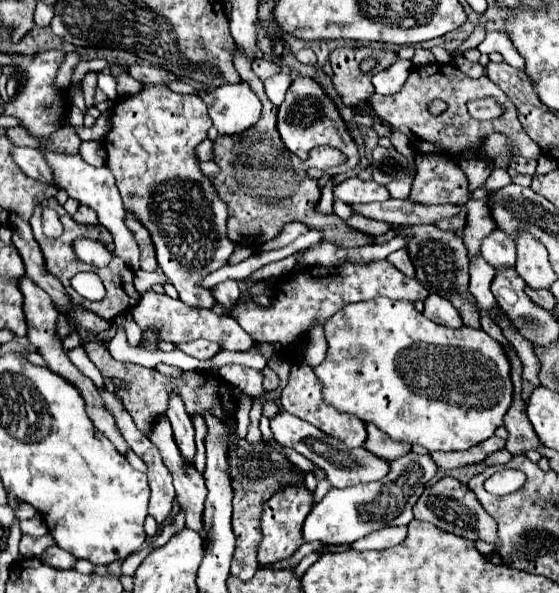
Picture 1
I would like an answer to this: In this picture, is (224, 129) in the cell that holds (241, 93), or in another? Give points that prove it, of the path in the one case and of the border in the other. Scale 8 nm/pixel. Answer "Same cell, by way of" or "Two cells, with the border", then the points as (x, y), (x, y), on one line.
Same cell, by way of (233, 111)

